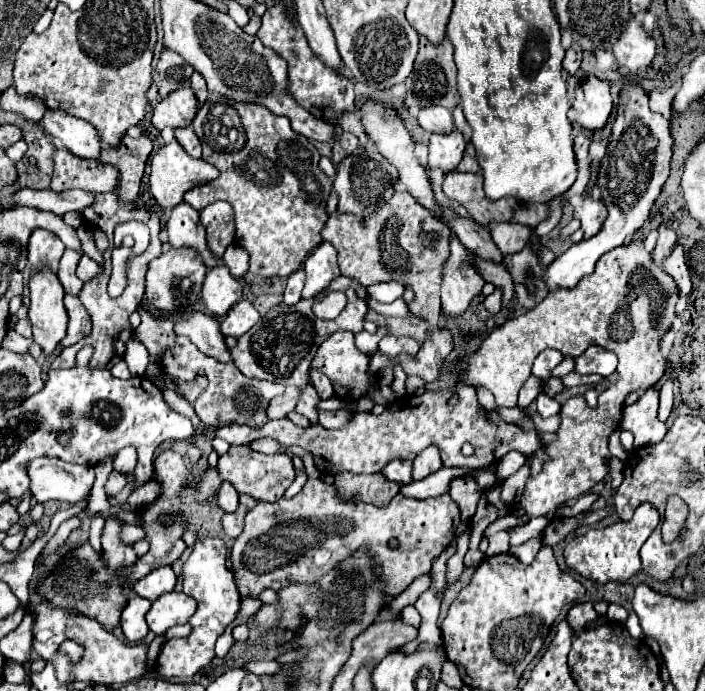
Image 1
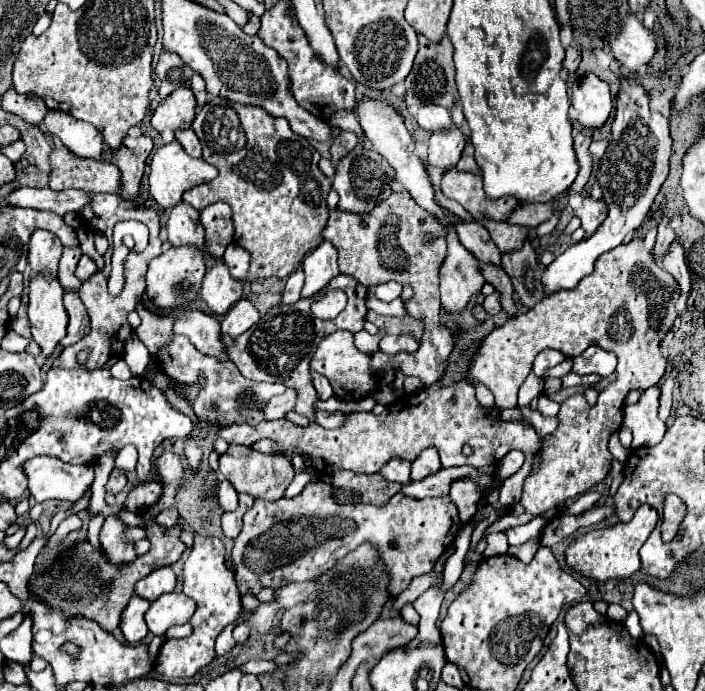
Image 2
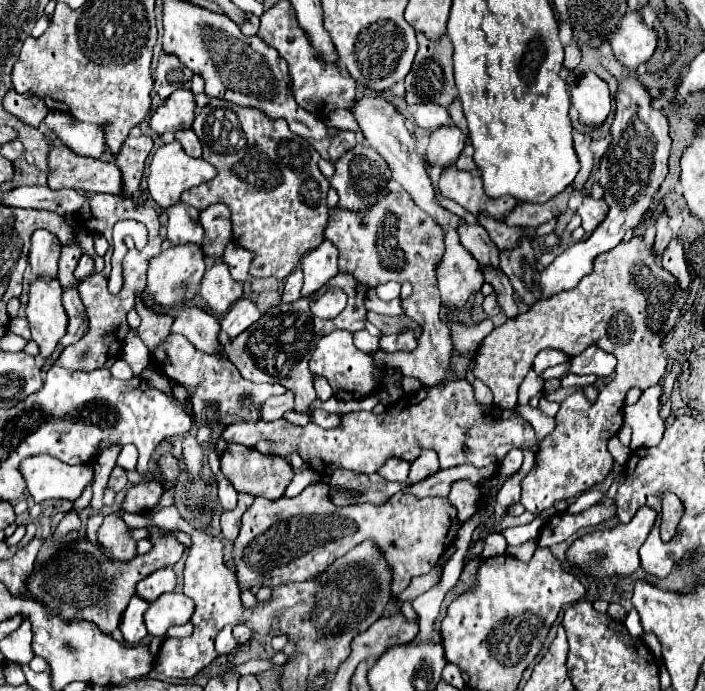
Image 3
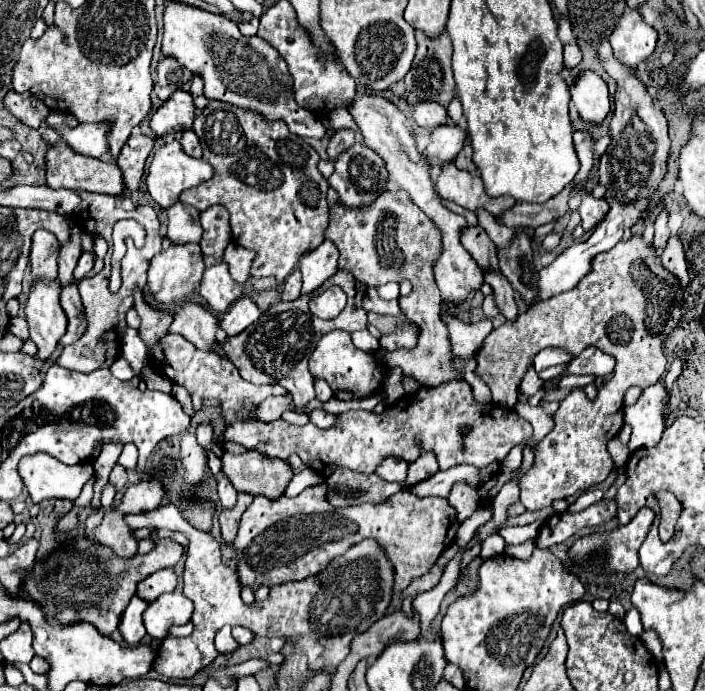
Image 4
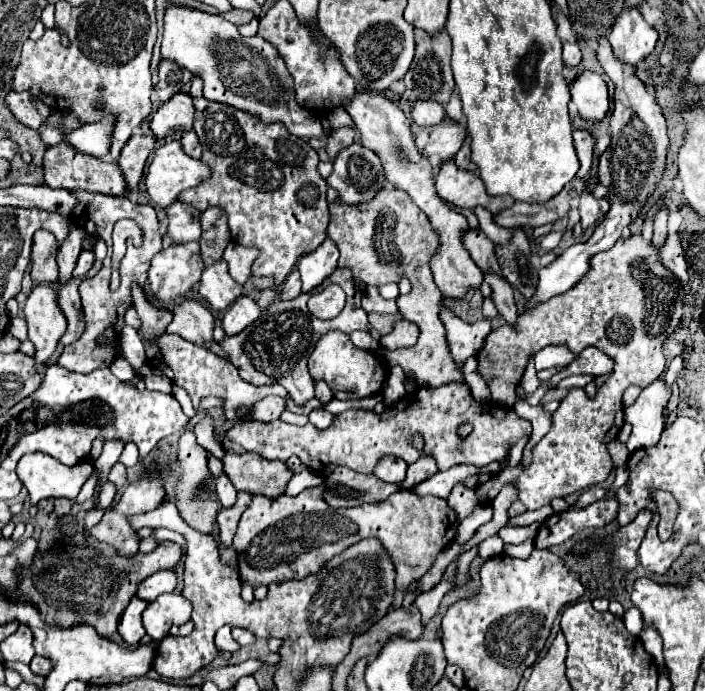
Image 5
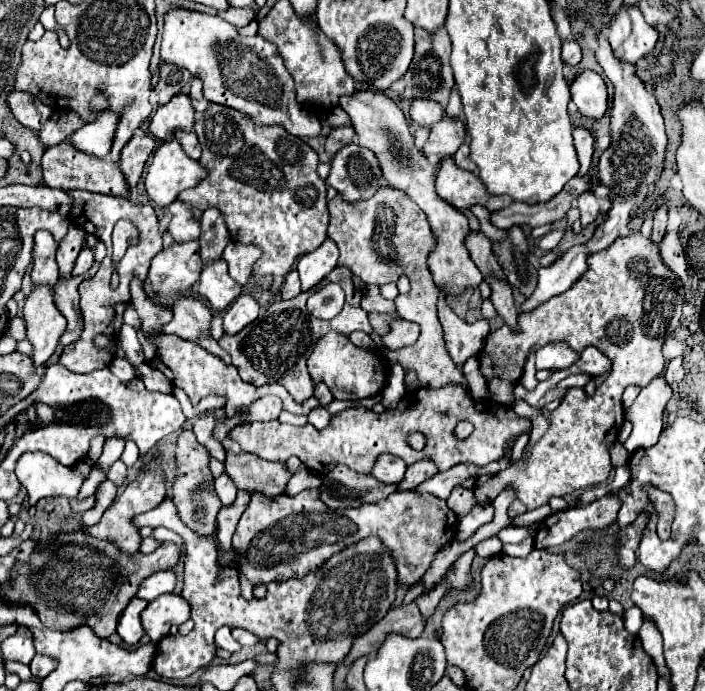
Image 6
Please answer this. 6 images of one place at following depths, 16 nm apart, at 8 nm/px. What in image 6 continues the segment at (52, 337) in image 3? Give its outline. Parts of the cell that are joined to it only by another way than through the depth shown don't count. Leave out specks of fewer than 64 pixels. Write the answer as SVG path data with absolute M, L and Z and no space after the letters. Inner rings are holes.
M38 286L24 304L26 334L34 346L32 360L44 364L56 350L60 336L66 330L66 318L54 302L54 286Z

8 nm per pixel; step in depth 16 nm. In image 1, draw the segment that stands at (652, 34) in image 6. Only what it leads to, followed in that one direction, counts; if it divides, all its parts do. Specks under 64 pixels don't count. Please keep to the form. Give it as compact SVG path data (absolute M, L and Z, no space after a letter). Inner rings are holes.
M634 16L630 18L628 26L624 28L612 50L616 56L618 70L624 74L638 74L642 68L650 66L656 56L654 38L636 24Z

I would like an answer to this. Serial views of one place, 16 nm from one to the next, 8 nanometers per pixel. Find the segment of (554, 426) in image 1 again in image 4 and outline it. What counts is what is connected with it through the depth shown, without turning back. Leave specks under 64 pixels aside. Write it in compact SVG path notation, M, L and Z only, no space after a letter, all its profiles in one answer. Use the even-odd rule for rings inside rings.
M516 404L516 414L518 416L522 416L524 420L528 420L530 424L532 424L532 428L534 428L534 440L536 442L540 442L552 428L554 428L554 420L552 420L552 416L548 416L548 414L544 414L538 406L534 408L534 406L530 406L530 404Z

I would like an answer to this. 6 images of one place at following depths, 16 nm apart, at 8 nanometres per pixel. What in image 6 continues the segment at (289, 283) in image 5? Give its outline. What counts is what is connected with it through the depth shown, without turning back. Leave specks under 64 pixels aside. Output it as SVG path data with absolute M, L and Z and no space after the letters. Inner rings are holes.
M292 270L292 272L286 276L284 284L282 284L280 298L282 298L282 300L292 300L292 298L296 298L298 294L300 294L300 276L298 276L296 270Z

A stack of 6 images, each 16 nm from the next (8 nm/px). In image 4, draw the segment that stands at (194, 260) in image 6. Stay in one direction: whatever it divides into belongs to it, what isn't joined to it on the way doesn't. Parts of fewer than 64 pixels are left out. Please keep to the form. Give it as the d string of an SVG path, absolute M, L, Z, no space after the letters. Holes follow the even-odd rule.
M182 244L182 246L170 246L160 252L160 256L154 256L148 268L148 290L154 296L156 302L198 302L192 300L198 294L200 280L204 274L204 260L202 250L198 244Z

